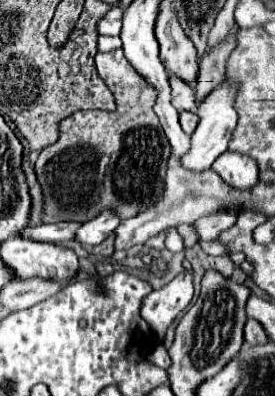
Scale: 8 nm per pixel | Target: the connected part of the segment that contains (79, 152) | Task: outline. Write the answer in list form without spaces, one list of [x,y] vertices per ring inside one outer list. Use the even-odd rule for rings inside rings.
[[[123,48],[95,56],[95,64],[99,76],[103,78],[107,88],[111,88],[117,100],[117,110],[111,114],[103,110],[87,110],[87,112],[77,112],[71,118],[65,118],[61,122],[59,140],[41,150],[35,162],[35,170],[45,196],[43,222],[61,222],[61,220],[87,222],[99,216],[103,210],[113,210],[119,214],[119,218],[133,218],[139,212],[155,206],[163,198],[171,146],[153,110],[159,92],[127,62]]]

